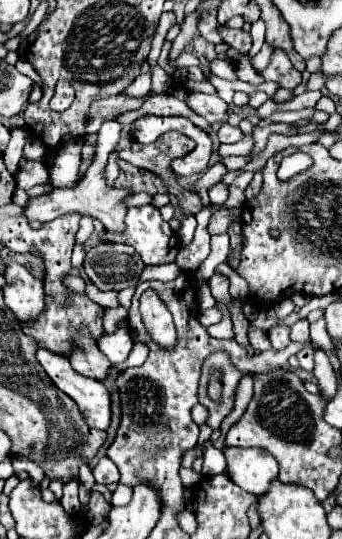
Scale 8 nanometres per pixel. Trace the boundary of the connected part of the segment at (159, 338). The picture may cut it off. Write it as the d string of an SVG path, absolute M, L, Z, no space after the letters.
M147 289L141 295L139 311L141 311L143 327L145 327L147 335L159 345L159 349L163 349L163 351L175 349L177 331L173 325L173 317L171 317L167 305L161 301L157 291Z

